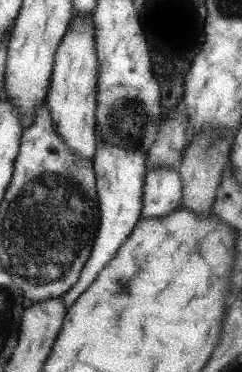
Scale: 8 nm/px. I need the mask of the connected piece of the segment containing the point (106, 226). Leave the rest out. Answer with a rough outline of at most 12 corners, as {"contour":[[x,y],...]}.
{"contour":[[107,146],[92,158],[99,227],[61,297],[67,309],[139,221],[146,151]]}

